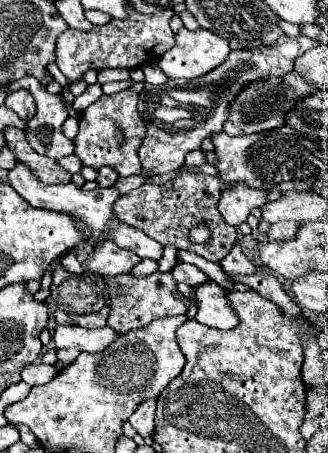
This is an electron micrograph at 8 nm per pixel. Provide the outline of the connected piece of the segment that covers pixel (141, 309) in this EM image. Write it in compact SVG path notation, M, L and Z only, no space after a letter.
M157 271L139 280L131 278L130 274L125 274L123 278L111 278L107 282L121 284L125 288L123 298L119 298L119 294L115 294L113 290L109 290L109 296L111 296L111 302L109 302L111 314L109 314L107 322L109 322L109 326L115 332L129 332L129 330L135 330L139 326L149 324L151 320L173 316L173 314L185 314L187 312L187 306L173 296L173 292L177 290L177 285L170 272L162 273Z

